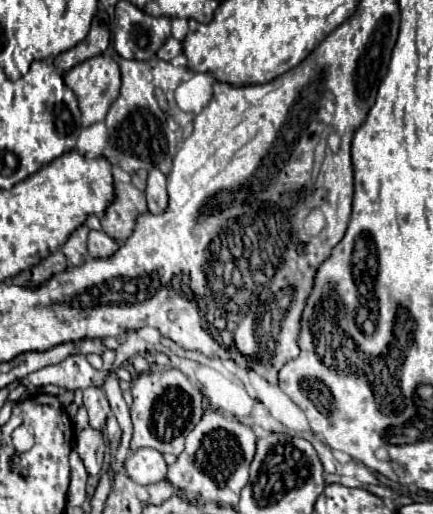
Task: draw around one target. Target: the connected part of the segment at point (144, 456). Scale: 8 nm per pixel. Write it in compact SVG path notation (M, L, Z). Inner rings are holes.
M137 449L125 459L127 475L139 485L151 485L165 479L167 463L159 451Z

